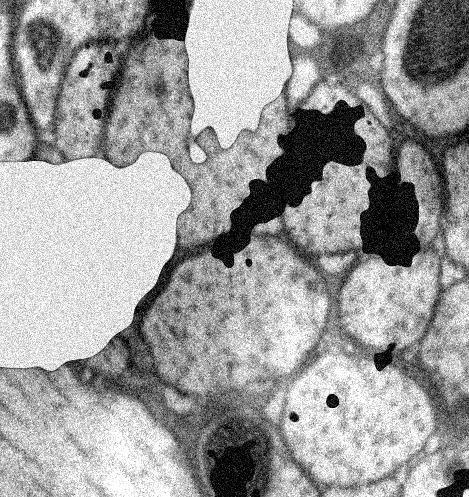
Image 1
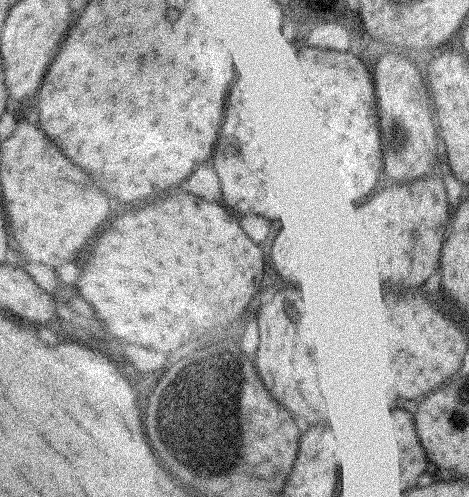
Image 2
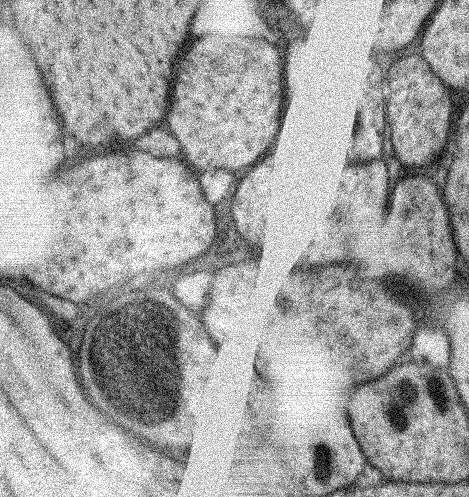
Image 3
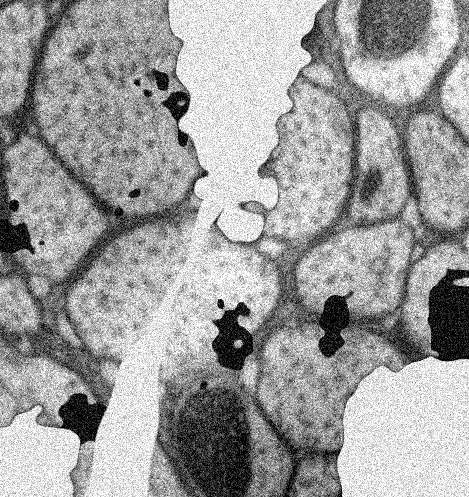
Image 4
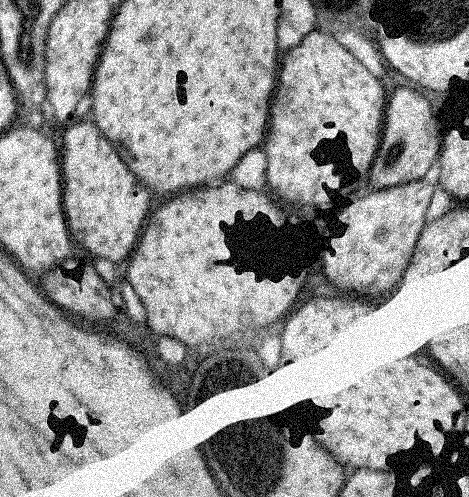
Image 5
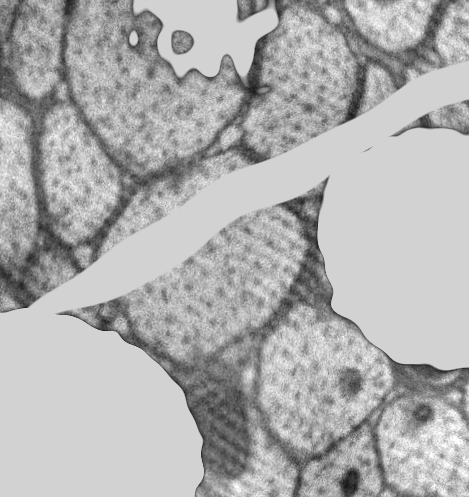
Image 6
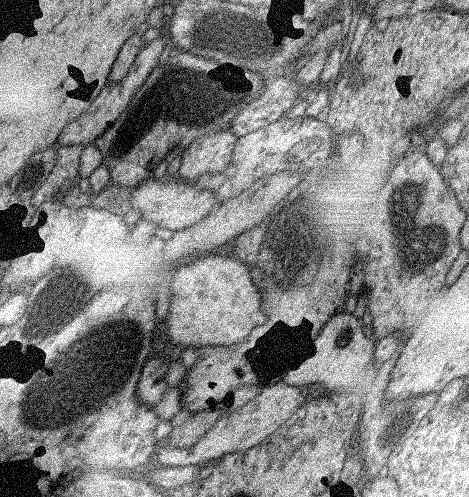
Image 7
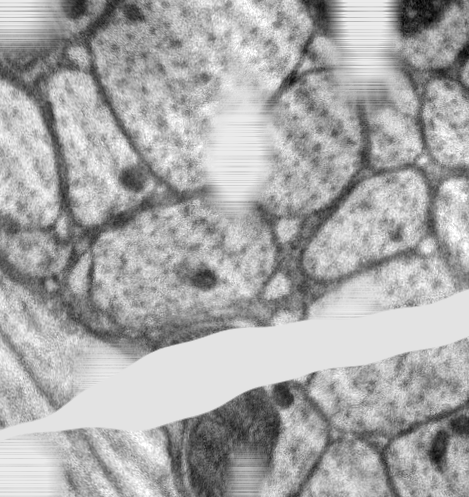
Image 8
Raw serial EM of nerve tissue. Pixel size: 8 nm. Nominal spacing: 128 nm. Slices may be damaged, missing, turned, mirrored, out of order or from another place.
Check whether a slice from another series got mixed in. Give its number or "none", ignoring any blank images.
7

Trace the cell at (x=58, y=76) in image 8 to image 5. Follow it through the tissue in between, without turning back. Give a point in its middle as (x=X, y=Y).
(x=104, y=202)

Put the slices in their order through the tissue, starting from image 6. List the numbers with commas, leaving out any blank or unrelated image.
6, 1, 5, 4, 2, 3, 8

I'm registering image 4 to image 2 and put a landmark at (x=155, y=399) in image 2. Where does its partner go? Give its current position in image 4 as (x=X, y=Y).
(x=177, y=422)

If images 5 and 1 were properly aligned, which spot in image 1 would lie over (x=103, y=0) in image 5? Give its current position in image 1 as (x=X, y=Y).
(x=122, y=34)

